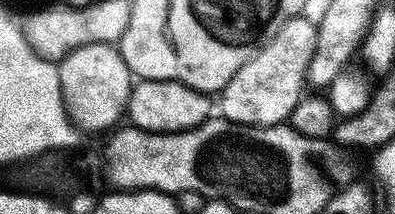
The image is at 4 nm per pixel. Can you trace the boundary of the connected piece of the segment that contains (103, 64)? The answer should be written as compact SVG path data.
M103 42L78 48L62 59L58 69L63 103L67 106L69 115L81 127L89 126L92 130L107 131L125 117L134 75L128 71L128 66L115 45Z

